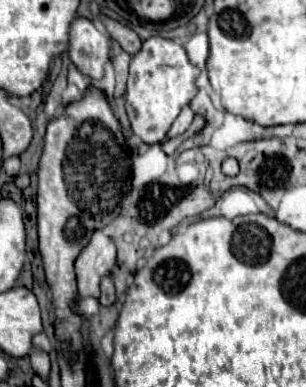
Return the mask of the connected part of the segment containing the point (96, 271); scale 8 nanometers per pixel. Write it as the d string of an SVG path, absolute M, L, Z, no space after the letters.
M97 230L75 262L77 296L99 298L99 282L103 276L111 272L115 262L117 262L117 252L113 240L105 236L101 230Z

